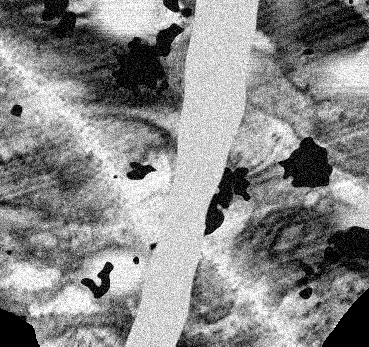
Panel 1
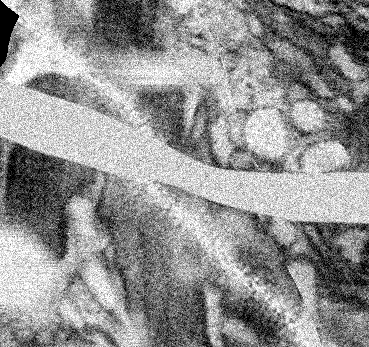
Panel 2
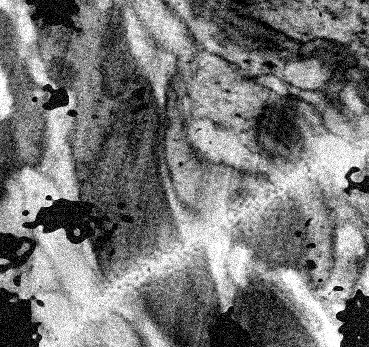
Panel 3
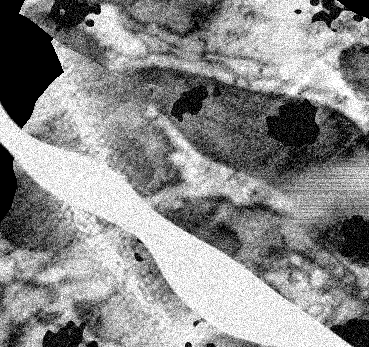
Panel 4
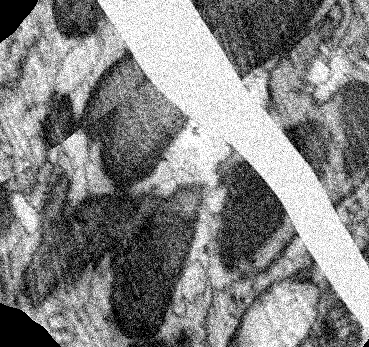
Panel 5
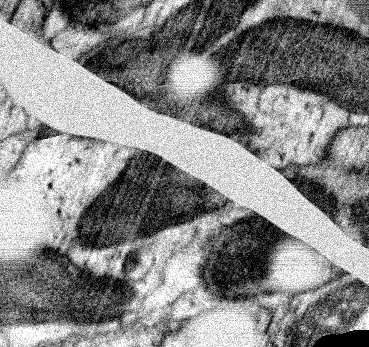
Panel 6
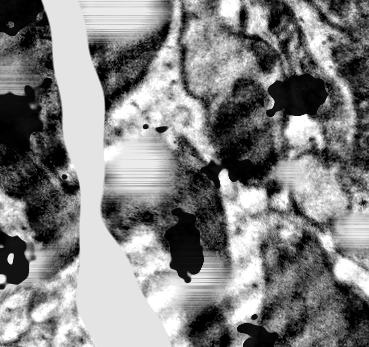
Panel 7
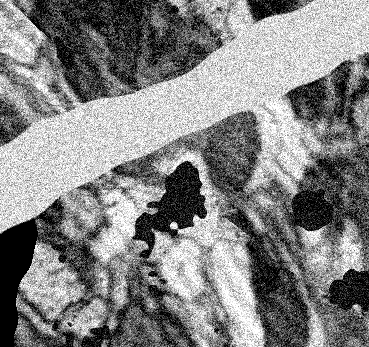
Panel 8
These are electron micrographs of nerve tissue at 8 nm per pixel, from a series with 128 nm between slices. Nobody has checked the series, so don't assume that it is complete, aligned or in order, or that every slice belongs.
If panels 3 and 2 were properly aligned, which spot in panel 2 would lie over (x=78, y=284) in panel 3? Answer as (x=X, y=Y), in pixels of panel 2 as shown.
(x=96, y=274)

